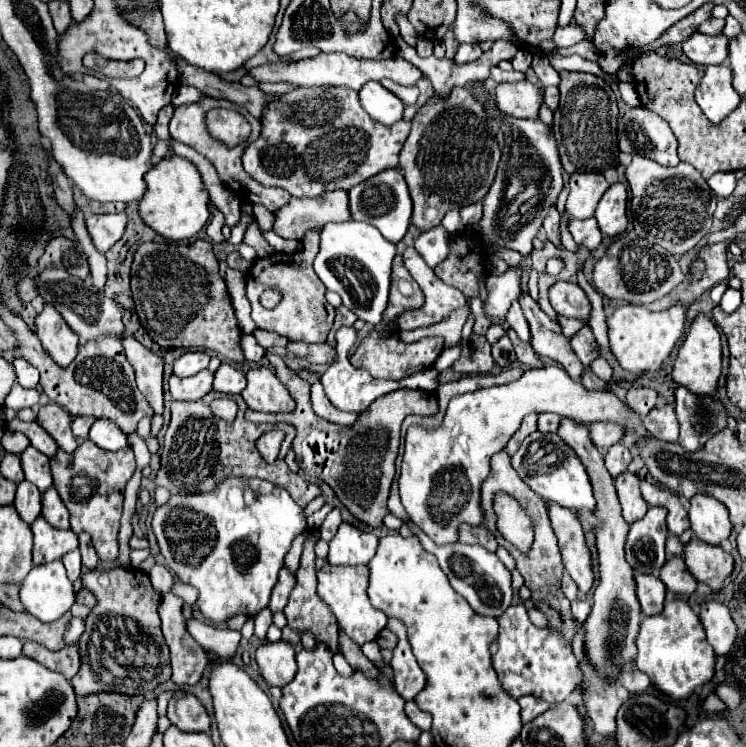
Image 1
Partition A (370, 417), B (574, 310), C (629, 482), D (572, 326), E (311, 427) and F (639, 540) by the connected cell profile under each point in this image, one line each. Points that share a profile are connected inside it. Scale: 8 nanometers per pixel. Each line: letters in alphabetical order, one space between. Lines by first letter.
A E
B
C
D
F

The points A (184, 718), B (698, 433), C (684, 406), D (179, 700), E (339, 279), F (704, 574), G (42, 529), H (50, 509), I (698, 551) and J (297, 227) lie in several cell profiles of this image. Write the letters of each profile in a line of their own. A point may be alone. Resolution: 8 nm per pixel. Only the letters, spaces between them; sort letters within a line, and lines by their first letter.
A D
B C
E
F I
G
H
J

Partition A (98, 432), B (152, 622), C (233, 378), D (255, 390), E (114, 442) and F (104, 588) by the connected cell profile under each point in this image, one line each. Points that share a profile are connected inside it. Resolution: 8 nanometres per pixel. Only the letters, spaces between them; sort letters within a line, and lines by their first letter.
A E
B F
C
D

